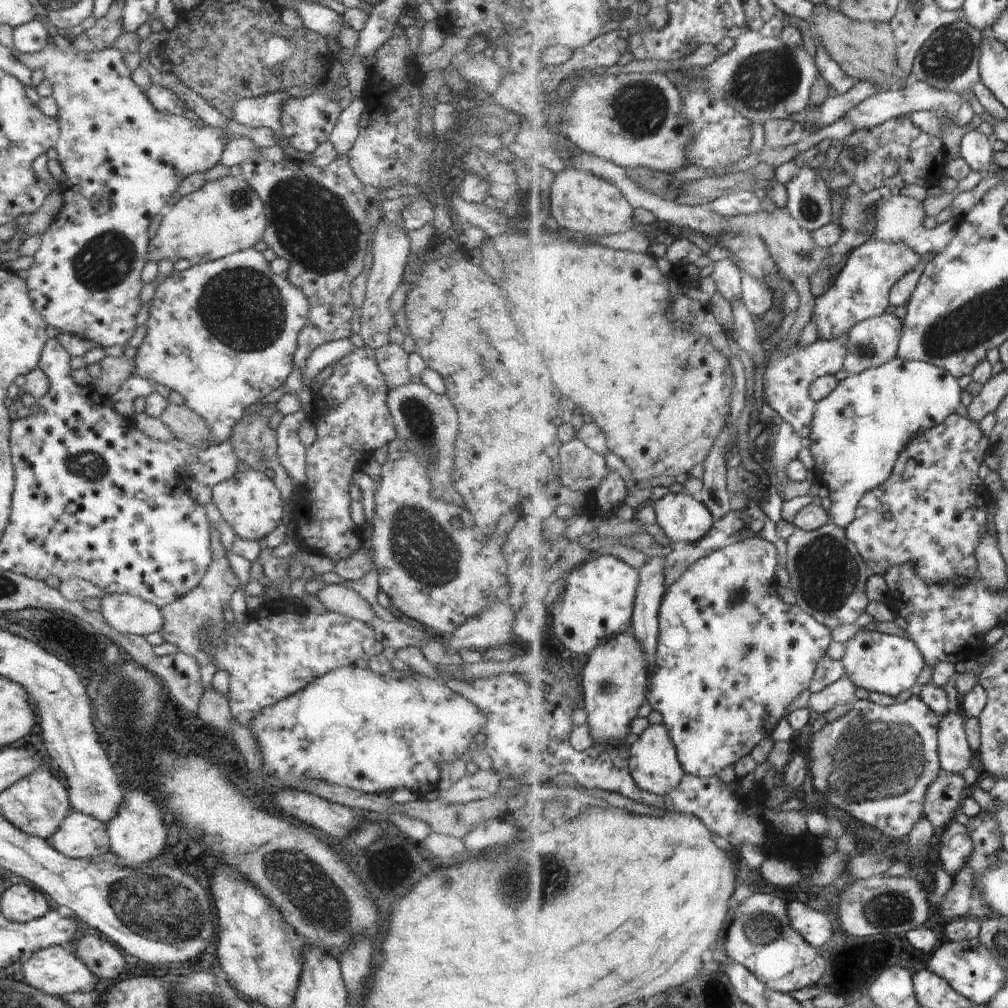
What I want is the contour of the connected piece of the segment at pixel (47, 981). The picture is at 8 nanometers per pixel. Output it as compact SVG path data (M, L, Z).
M60 945L42 948L32 953L29 960L22 962L22 976L26 984L34 986L44 994L60 997L72 992L94 992L98 977L74 954Z

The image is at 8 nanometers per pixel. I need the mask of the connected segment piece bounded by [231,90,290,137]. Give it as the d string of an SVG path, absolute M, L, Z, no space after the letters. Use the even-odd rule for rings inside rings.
M276 90L260 97L246 97L234 104L232 119L248 128L271 128L279 136L283 136L282 106L290 96L284 90Z

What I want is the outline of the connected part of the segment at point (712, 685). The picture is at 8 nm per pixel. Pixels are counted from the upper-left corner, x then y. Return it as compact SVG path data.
M760 536L746 538L732 546L714 552L706 558L694 564L680 580L676 580L674 586L667 588L664 596L662 608L660 608L660 626L662 634L660 636L660 646L658 650L658 660L650 672L651 690L648 702L652 704L654 710L662 714L666 726L671 731L671 736L675 739L676 748L679 750L680 760L683 762L684 770L687 774L696 776L706 776L712 778L718 776L722 770L728 766L735 766L742 758L754 752L756 746L760 746L766 738L772 738L774 730L783 718L789 716L788 710L794 704L794 700L805 690L811 688L812 681L815 680L816 671L819 669L820 661L828 654L828 648L834 638L832 629L824 626L819 619L804 611L799 605L788 604L778 593L778 548L770 540Z

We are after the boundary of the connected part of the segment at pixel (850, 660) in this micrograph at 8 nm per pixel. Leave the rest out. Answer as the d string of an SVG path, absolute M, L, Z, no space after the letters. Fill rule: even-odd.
M862 630L846 643L844 666L852 680L860 688L871 692L904 698L918 684L920 674L926 668L926 657L910 637L885 634L877 630Z

